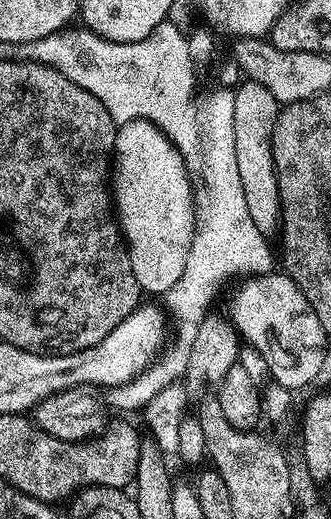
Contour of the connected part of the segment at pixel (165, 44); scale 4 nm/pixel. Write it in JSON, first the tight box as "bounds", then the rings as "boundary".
{"bounds":[26,22,273,410],"boundary":[[[173,22],[157,24],[145,40],[136,42],[110,42],[86,28],[64,28],[26,47],[28,59],[59,70],[61,76],[97,96],[116,124],[144,118],[158,126],[175,144],[190,173],[203,184],[204,202],[197,210],[197,225],[185,272],[181,272],[181,280],[165,295],[167,310],[175,321],[175,339],[167,351],[158,355],[154,365],[122,387],[123,406],[127,410],[145,407],[159,390],[186,375],[200,322],[212,309],[211,301],[218,296],[219,289],[230,278],[246,280],[273,270],[268,235],[253,224],[249,204],[245,204],[241,176],[237,173],[237,147],[233,144],[234,89],[218,88],[208,96],[205,106],[199,106],[195,100],[197,71],[193,60],[189,60],[188,35],[182,34]]]}

